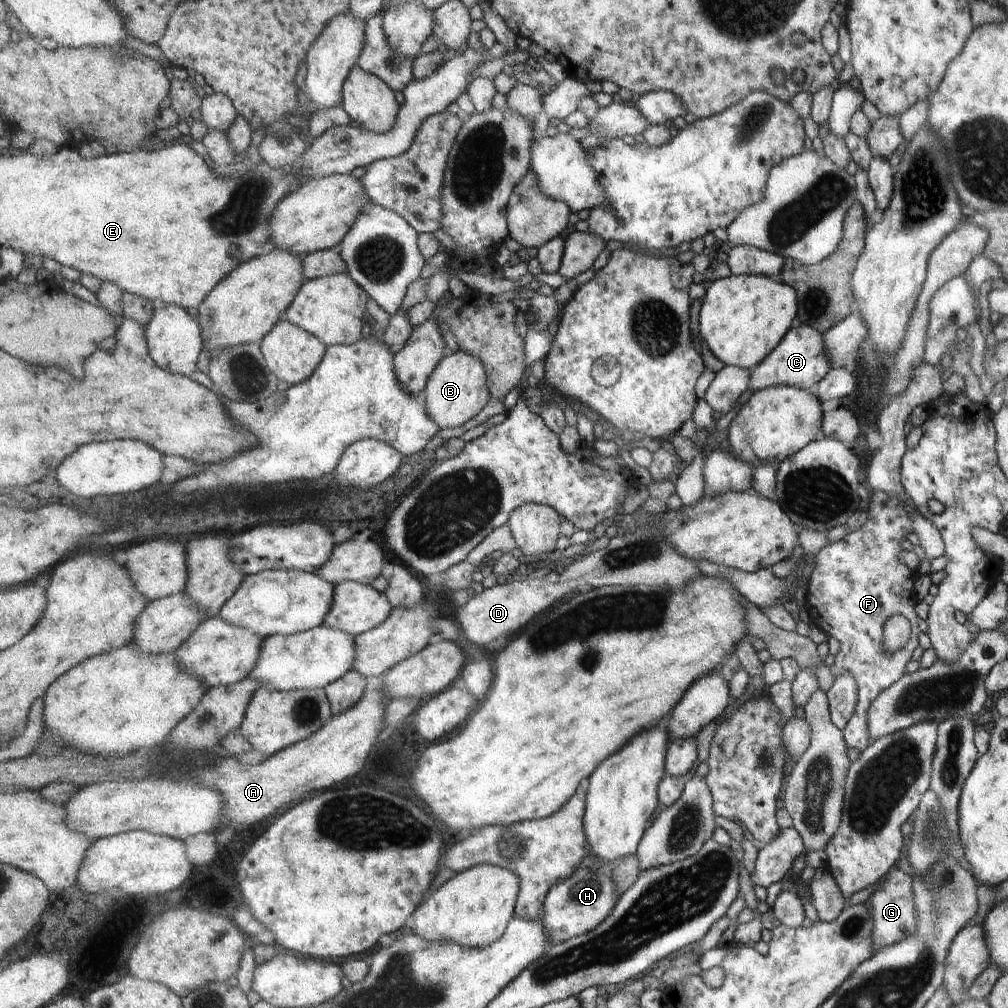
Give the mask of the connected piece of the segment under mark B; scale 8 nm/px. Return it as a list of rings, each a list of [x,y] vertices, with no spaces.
[[[461,350],[447,354],[430,376],[423,394],[429,418],[437,422],[437,426],[443,430],[444,428],[459,428],[465,422],[479,416],[479,412],[491,400],[487,376],[485,364],[477,356],[471,356]]]

